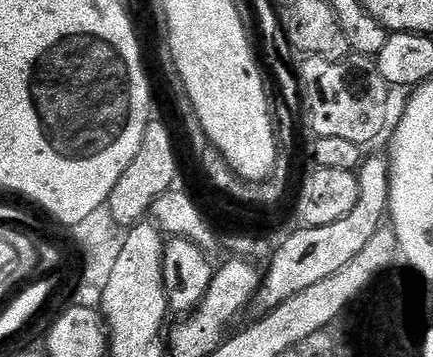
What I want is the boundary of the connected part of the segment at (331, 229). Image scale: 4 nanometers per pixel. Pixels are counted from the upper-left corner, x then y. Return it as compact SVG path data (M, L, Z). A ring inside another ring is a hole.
M365 156L358 170L358 191L360 194L354 211L350 211L350 215L344 216L343 219L338 219L338 223L330 223L326 227L314 227L313 229L300 227L297 233L283 238L281 246L274 251L271 261L267 262L266 268L263 270L260 289L254 298L255 308L260 308L260 311L273 309L286 303L286 299L294 299L294 295L306 291L306 287L314 287L314 283L322 283L322 279L330 279L330 275L342 271L342 267L346 267L346 263L350 263L350 259L354 259L354 255L358 255L358 251L362 251L366 247L366 243L370 243L370 239L374 239L374 235L386 221L388 196L390 195L389 168L390 161L387 156Z

